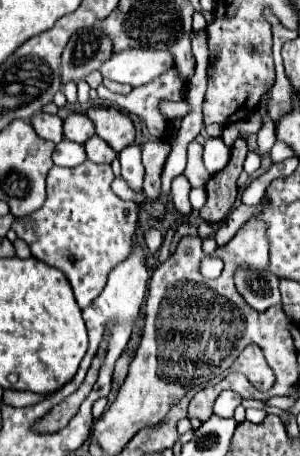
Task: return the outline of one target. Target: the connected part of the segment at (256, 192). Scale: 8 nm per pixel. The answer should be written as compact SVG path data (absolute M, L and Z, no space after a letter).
M263 174L263 176L259 176L253 184L249 184L249 186L245 188L245 192L243 192L243 204L257 204L259 198L263 196L265 188L269 186L269 182L271 182L271 180L267 180L265 174Z

